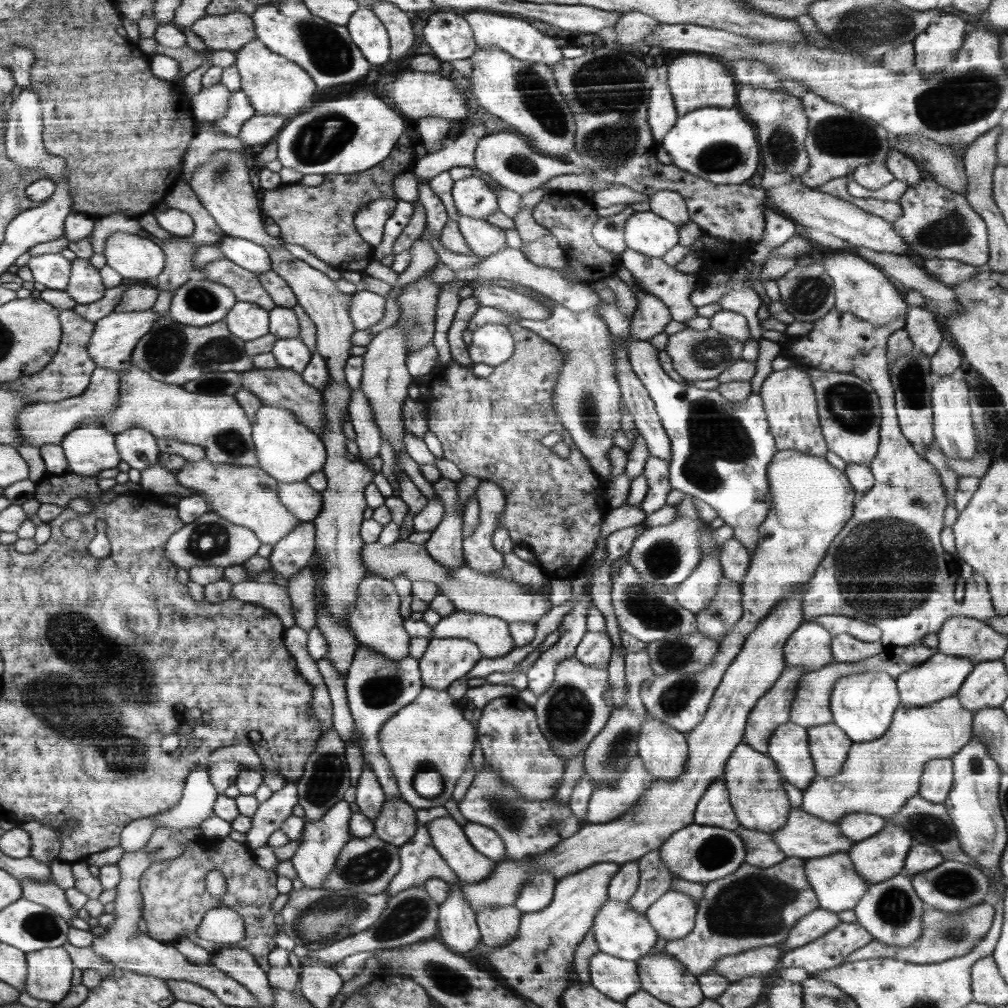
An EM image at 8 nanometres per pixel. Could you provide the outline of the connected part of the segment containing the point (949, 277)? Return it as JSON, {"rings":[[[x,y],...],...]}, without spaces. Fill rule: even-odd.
{"rings":[[[925,259],[924,272],[938,280],[944,286],[952,287],[962,281],[972,279],[980,270],[990,270],[988,264],[984,266],[974,266],[954,259]]]}

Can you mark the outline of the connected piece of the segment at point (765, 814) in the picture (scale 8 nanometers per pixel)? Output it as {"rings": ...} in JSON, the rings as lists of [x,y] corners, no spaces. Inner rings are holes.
{"rings":[[[740,743],[726,764],[724,774],[726,786],[729,788],[730,802],[741,828],[771,835],[773,831],[778,832],[780,828],[786,826],[793,806],[790,805],[789,794],[784,790],[784,780],[773,758],[752,749],[748,744]]]}

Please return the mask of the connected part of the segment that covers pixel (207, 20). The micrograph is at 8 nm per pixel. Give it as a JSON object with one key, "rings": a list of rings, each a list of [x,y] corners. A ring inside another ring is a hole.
{"rings":[[[241,11],[208,14],[193,24],[192,30],[213,50],[236,52],[257,38],[252,17]]]}

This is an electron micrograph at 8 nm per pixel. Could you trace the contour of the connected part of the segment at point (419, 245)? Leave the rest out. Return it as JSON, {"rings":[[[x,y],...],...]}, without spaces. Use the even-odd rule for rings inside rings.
{"rings":[[[422,236],[414,241],[409,249],[411,259],[408,269],[398,274],[398,280],[396,280],[396,284],[393,285],[393,288],[406,287],[408,283],[417,281],[426,270],[435,267],[439,256],[433,247],[434,244],[429,243]]]}

